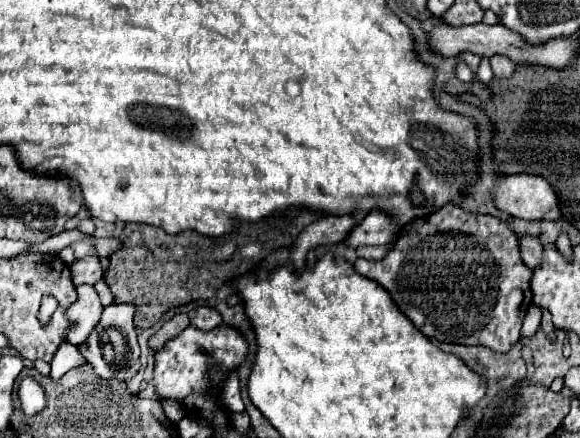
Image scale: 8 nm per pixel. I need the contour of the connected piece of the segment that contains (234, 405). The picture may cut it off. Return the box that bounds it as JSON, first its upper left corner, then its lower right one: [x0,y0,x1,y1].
[221,372,245,413]

